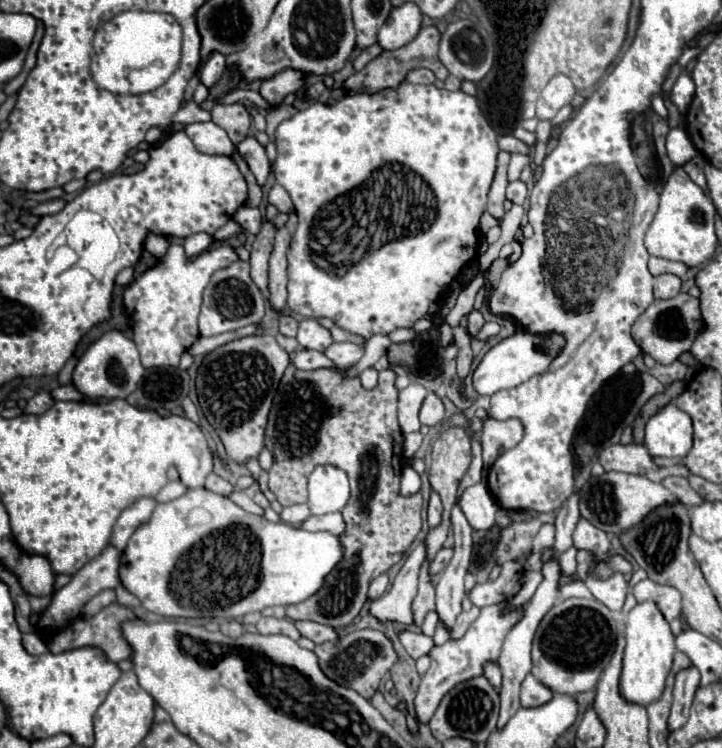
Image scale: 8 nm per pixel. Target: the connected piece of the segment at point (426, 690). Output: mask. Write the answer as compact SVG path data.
M499 602L493 606L485 606L481 608L481 614L477 616L477 620L469 626L469 630L465 632L463 638L459 640L447 640L441 646L435 646L429 652L431 658L431 666L425 672L425 676L421 678L421 686L417 690L417 698L415 698L415 710L417 710L417 718L419 722L429 722L433 712L437 710L441 698L457 684L467 682L475 676L483 674L483 668L487 662L497 662L499 654L501 654L501 646L505 636L509 634L509 630L523 618L523 606L519 608L509 608L507 602Z

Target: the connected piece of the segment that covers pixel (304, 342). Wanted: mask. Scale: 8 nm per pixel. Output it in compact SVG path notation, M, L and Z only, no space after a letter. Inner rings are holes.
M305 318L299 324L299 332L297 332L297 340L299 340L299 348L289 354L289 364L293 364L293 356L299 350L319 350L325 352L325 348L329 348L333 344L331 332L327 328L323 328L315 318Z

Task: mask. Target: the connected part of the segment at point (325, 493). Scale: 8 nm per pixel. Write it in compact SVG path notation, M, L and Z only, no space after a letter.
M317 466L308 476L307 490L309 500L299 504L309 504L312 516L341 512L349 500L349 480L335 466Z

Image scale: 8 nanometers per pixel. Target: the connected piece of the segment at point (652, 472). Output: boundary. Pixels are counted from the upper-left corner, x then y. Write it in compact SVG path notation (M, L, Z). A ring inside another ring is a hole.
M639 444L609 446L599 454L599 462L607 472L617 470L617 472L639 474L639 476L645 476L653 482L661 482L667 476L689 476L689 470L683 464L677 464L671 468L655 466L647 448L639 446Z

